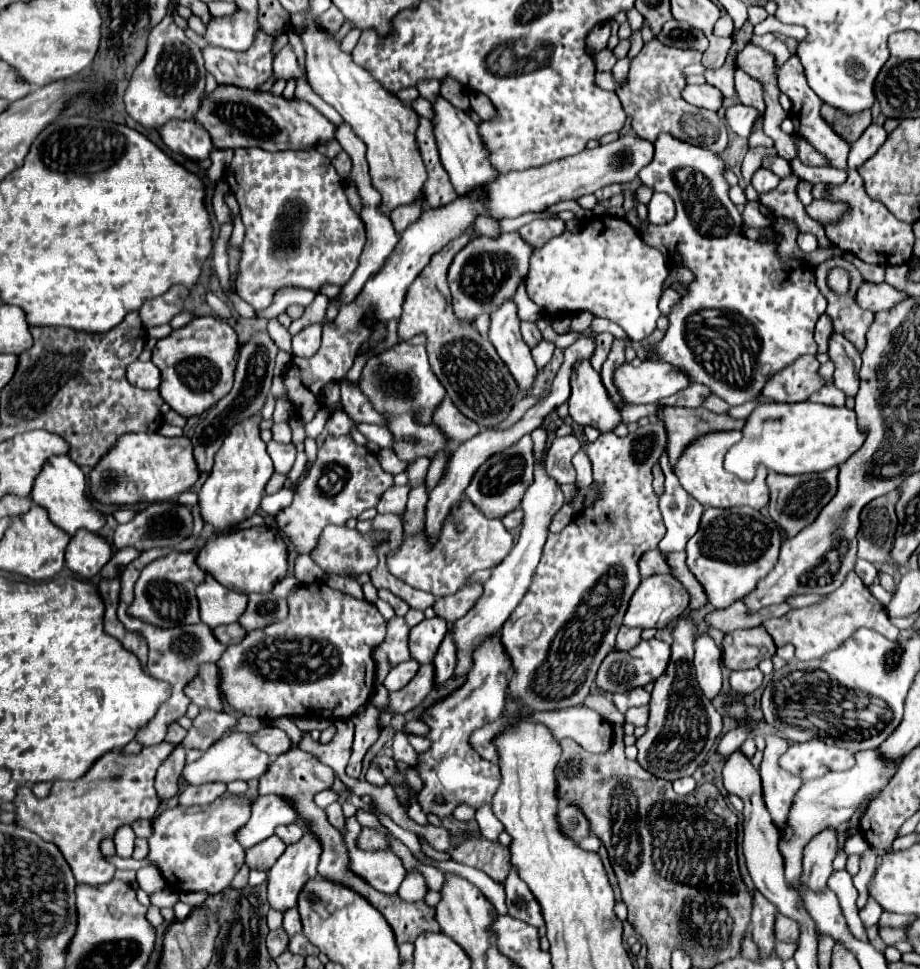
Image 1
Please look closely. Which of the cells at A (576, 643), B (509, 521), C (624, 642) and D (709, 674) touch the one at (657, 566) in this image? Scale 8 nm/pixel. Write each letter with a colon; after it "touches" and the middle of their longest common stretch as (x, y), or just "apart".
A: touches (641, 557)
B: apart
C: apart
D: apart

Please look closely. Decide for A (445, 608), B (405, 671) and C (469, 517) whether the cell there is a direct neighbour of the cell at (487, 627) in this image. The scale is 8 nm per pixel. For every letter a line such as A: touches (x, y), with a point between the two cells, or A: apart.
A: touches (471, 608)
B: apart
C: touches (506, 555)

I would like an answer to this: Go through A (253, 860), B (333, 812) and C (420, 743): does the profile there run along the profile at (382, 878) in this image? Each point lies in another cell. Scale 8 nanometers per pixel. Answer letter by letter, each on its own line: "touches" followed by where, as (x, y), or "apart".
A: apart
B: touches (345, 826)
C: apart

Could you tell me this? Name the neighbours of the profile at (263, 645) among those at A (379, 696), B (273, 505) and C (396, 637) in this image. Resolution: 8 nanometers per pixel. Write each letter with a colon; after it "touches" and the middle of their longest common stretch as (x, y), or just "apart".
A: touches (372, 691)
B: apart
C: touches (373, 652)

